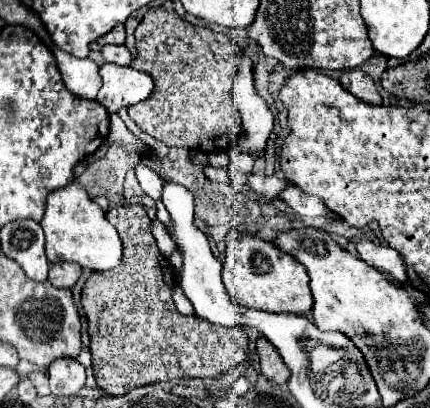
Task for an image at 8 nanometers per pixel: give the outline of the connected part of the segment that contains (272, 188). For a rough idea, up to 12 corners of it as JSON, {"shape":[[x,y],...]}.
{"shape":[[249,177],[249,187],[275,197],[287,181],[281,177]]}

